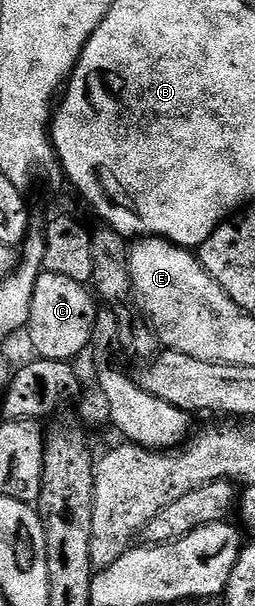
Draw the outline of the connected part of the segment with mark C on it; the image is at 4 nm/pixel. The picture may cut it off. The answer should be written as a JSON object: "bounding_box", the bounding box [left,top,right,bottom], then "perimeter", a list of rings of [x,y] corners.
{"bounding_box":[26,271,100,363],"perimeter":[[[43,271],[35,282],[33,305],[26,326],[38,358],[62,363],[72,361],[82,350],[90,348],[95,338],[95,322],[100,313],[95,303],[96,296],[88,284],[61,277],[61,273]]]}

